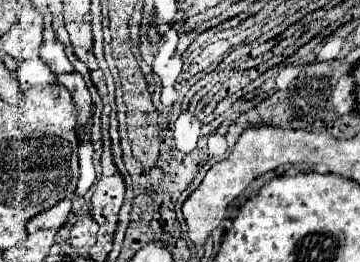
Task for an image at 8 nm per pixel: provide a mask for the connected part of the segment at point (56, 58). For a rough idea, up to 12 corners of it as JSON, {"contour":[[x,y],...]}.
{"contour":[[59,40],[41,44],[41,58],[53,74],[71,74],[73,66]]}

